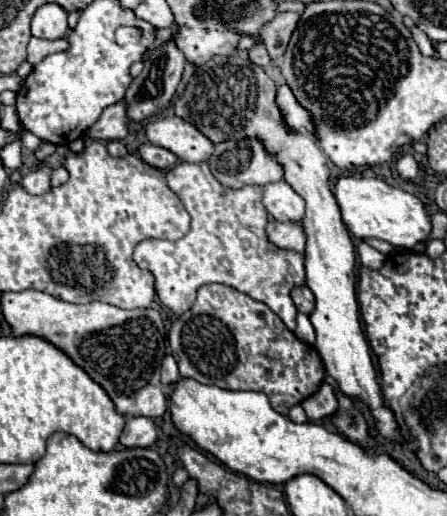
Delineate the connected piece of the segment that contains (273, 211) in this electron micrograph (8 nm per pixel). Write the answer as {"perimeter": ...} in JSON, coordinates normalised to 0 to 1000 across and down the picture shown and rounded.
{"perimeter":[[[635,347],[586,362],[586,393],[617,428],[671,428],[680,421],[680,386]]]}

